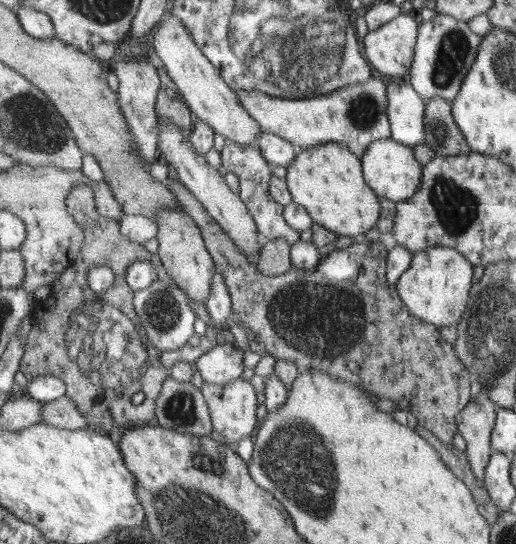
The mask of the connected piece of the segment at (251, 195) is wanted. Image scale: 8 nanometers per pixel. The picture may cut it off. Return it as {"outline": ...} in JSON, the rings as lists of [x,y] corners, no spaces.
{"outline":[[[227,139],[221,151],[221,160],[226,171],[238,176],[241,183],[239,195],[254,216],[259,233],[272,241],[282,238],[290,245],[299,243],[302,233],[290,227],[284,215],[285,206],[273,198],[270,189],[273,167],[270,167],[258,147],[256,145],[243,146],[234,140]]]}

